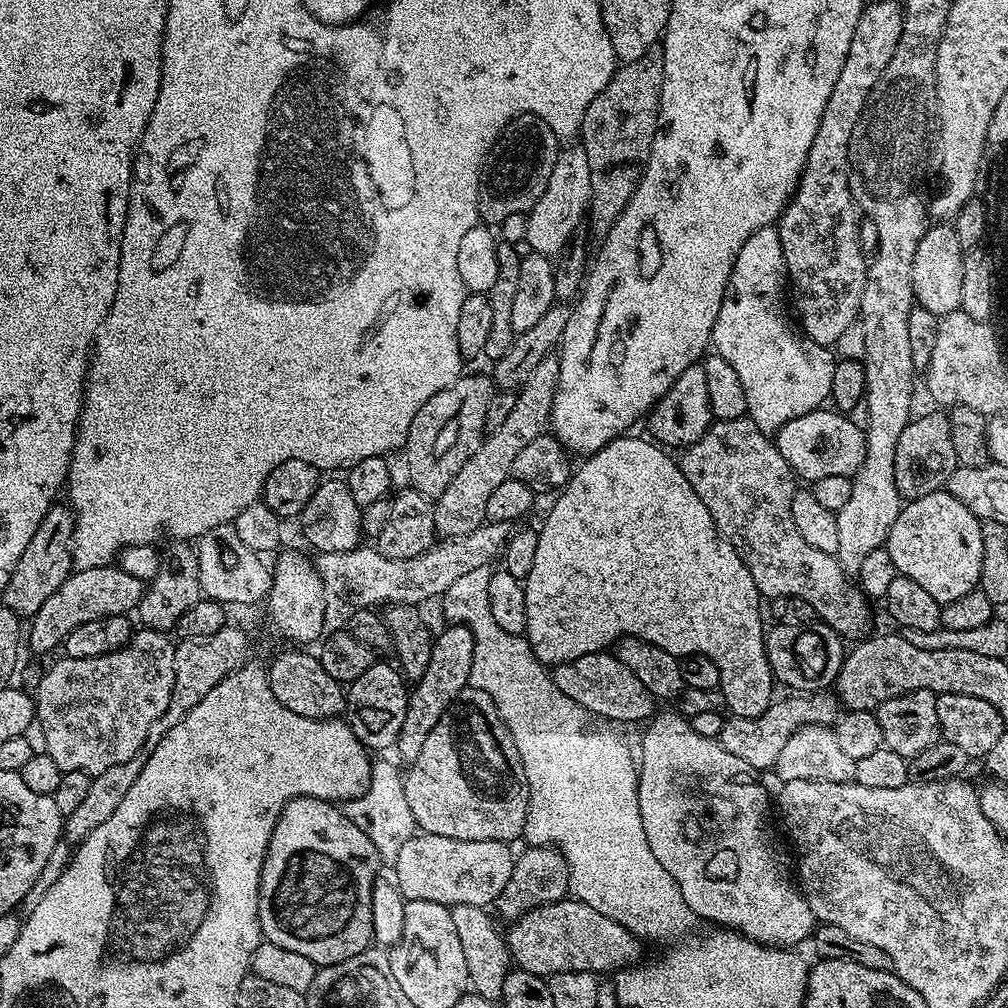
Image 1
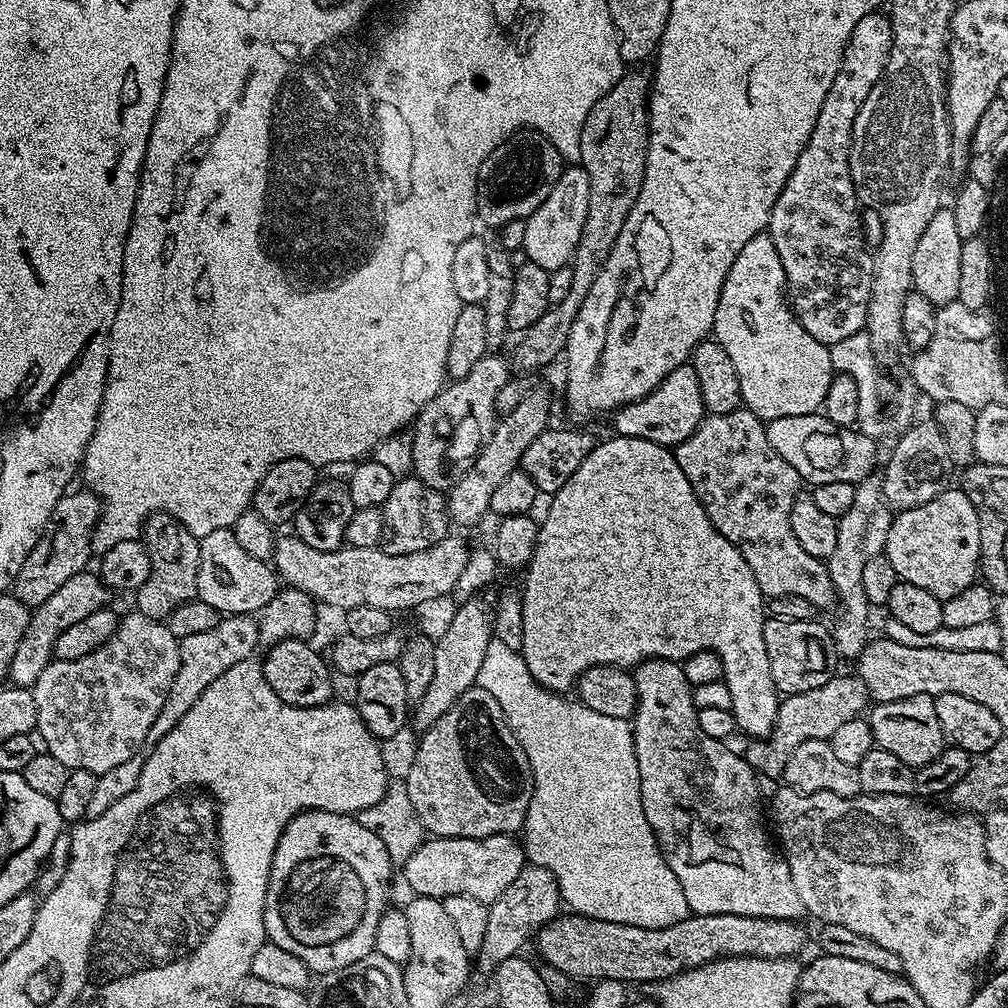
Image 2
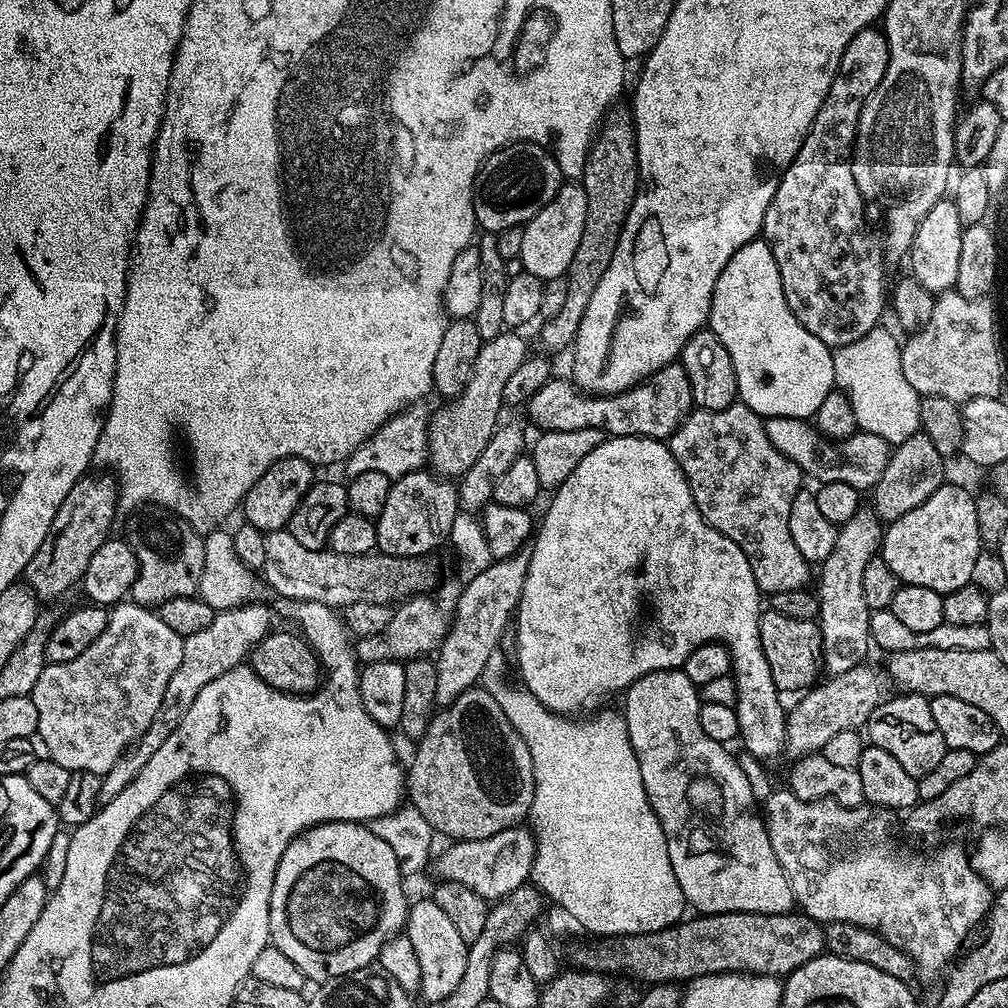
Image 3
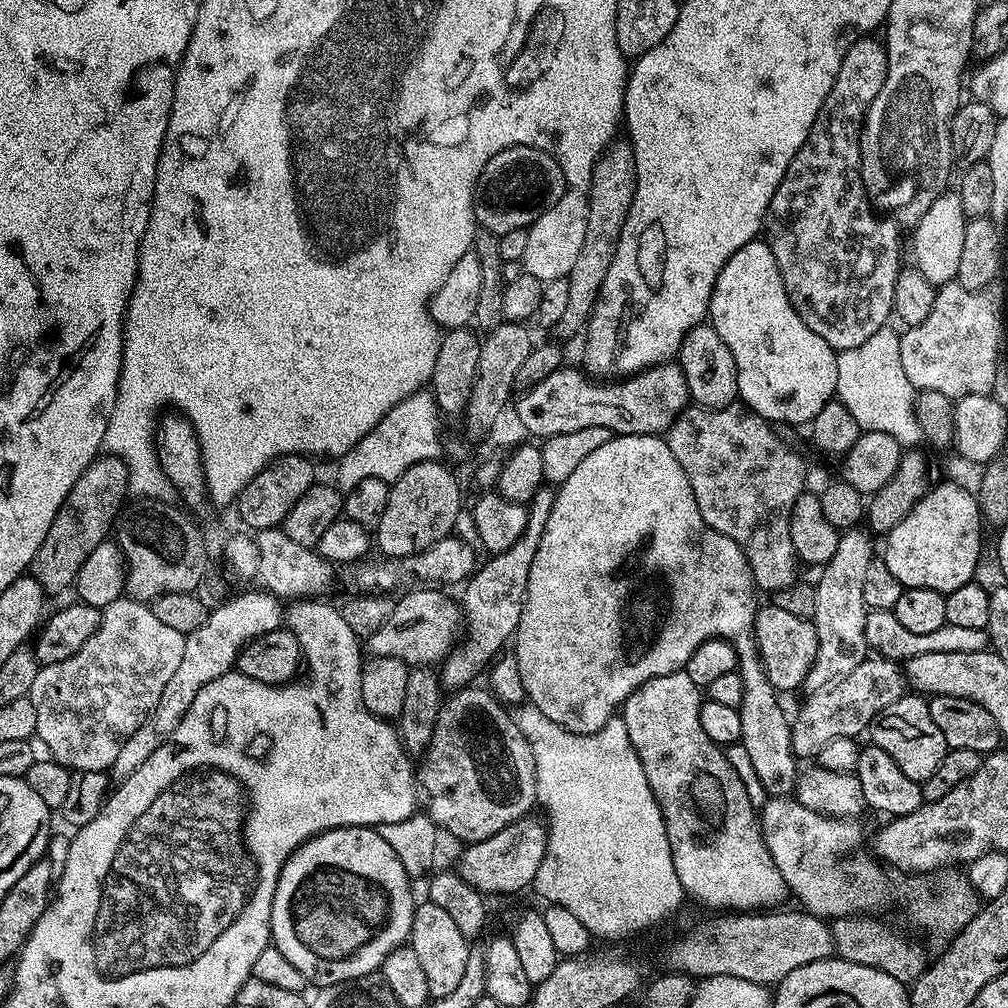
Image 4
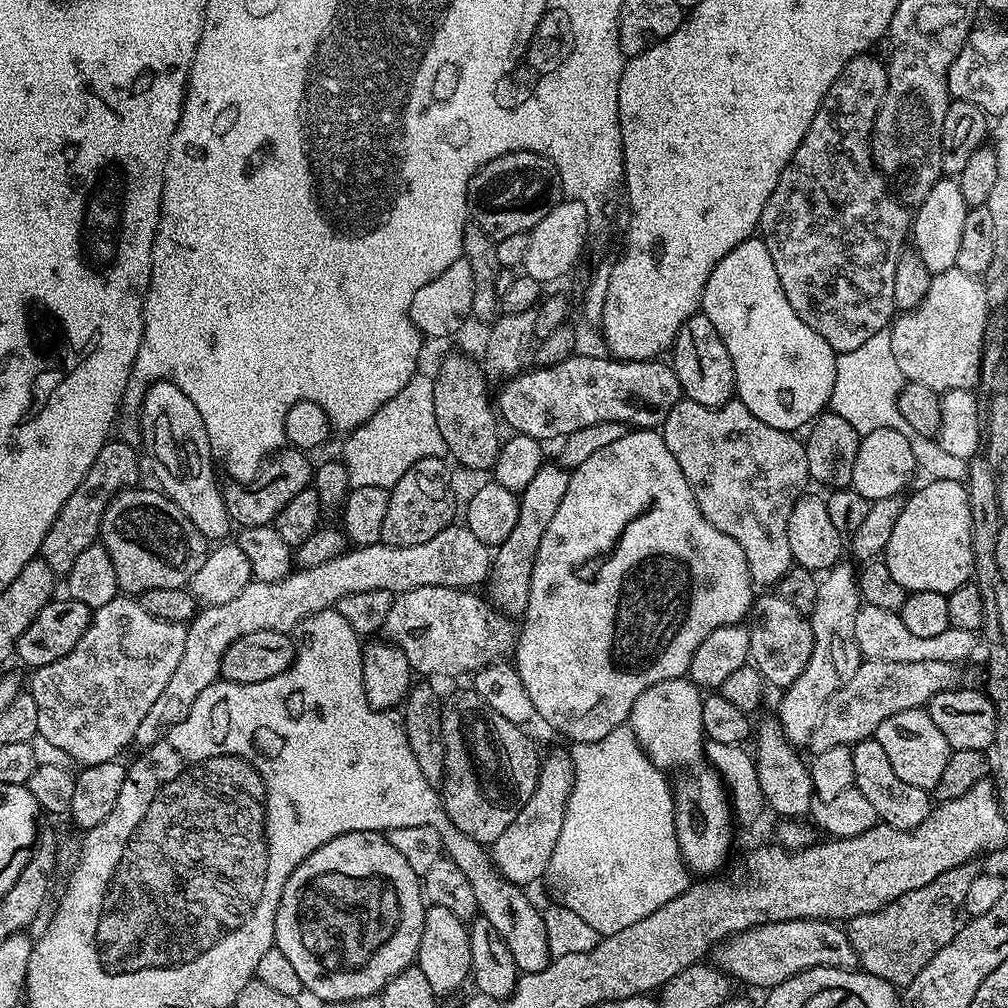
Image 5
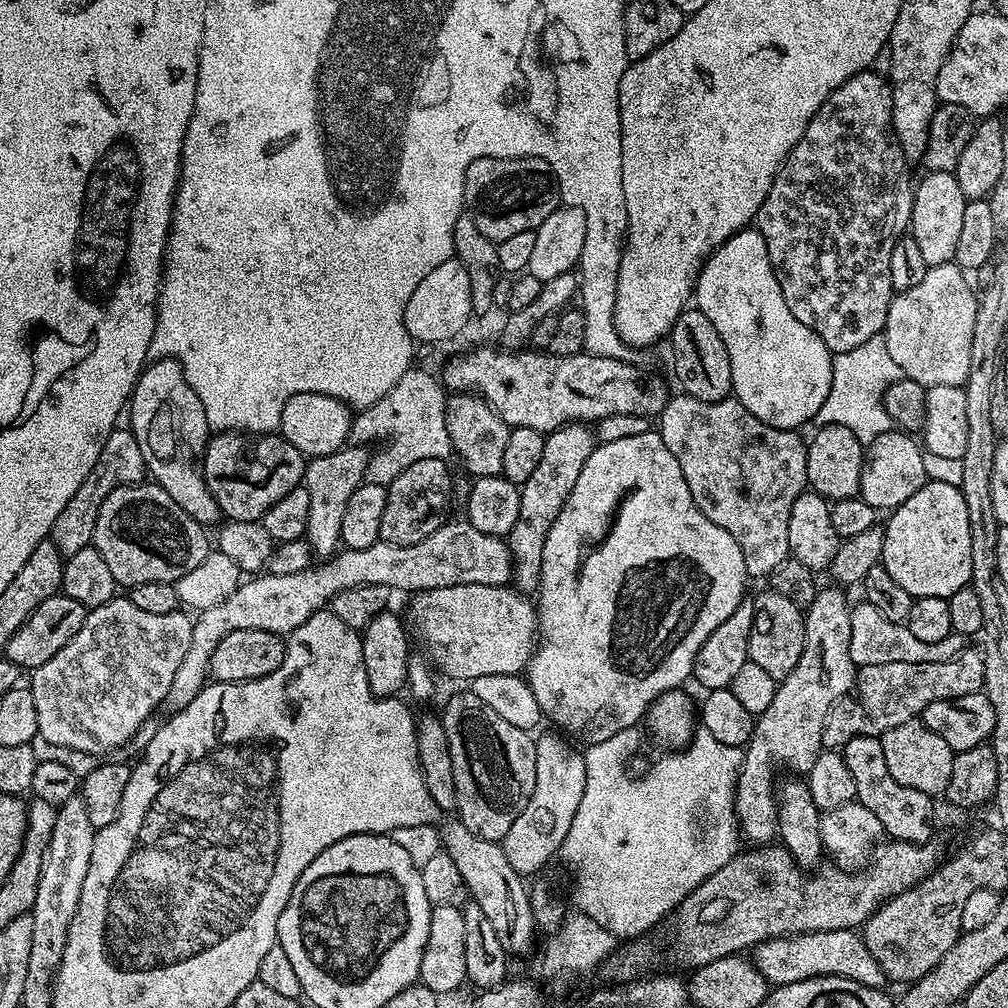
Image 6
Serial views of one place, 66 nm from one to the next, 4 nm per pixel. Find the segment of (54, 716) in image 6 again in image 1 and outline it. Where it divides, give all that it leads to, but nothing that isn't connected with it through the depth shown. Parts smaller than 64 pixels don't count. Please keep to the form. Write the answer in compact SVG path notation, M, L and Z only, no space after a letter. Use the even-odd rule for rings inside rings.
M141 627L139 630L133 631L132 637L128 640L128 644L124 648L120 648L117 652L110 654L102 654L98 658L60 658L57 664L52 664L44 672L44 677L40 680L40 685L34 688L34 699L36 701L36 724L42 735L42 743L46 746L47 756L54 758L54 762L58 762L61 772L85 772L88 776L97 776L102 774L102 770L110 770L110 766L118 766L122 762L130 762L130 758L134 758L134 754L138 754L138 750L142 745L148 743L148 735L150 734L150 726L154 726L154 722L158 722L158 718L162 718L162 714L166 714L166 706L170 706L170 694L174 690L174 654L176 653L176 644L168 641L169 637L162 632L156 632L152 628Z

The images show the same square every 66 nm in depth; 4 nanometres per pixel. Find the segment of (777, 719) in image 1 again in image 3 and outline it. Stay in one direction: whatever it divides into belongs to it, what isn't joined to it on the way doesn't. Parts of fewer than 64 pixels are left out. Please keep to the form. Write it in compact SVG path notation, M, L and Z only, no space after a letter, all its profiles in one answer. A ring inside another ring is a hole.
M867 663L859 664L856 668L846 670L846 674L841 676L828 676L823 682L817 683L815 686L807 689L799 697L800 700L796 704L796 709L787 713L786 719L786 738L784 746L787 755L792 755L792 758L801 756L810 756L819 753L826 746L826 742L830 742L830 738L834 738L834 734L838 734L842 730L850 730L851 732L863 729L868 723L870 714L874 714L874 710L879 704L883 704L886 699L884 693L884 684L886 685L885 677L876 668L868 668Z

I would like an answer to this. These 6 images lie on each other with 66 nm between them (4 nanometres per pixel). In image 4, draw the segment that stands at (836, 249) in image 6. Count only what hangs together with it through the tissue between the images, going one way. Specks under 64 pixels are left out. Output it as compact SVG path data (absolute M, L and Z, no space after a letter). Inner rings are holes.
M876 38L854 42L846 50L834 86L830 94L826 94L826 102L822 102L822 110L818 110L806 142L802 142L798 154L794 154L778 190L774 190L770 198L762 229L763 239L774 254L774 262L778 262L786 294L798 318L837 350L862 346L870 334L889 323L893 315L894 278L898 278L902 266L900 228L892 220L876 217L873 201L860 177L860 135L864 119L888 73L887 47L872 39Z

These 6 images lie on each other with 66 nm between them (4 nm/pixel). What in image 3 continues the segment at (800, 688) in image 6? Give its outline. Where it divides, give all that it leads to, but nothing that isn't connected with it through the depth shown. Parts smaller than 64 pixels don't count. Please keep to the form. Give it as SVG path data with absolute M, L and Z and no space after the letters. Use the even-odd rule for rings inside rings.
M861 506L858 514L850 518L850 522L839 525L834 542L834 550L830 558L826 558L823 564L819 565L820 588L820 615L818 623L822 634L822 646L824 647L823 671L828 676L841 676L846 670L856 668L859 664L865 663L868 648L870 649L870 609L866 606L866 597L862 595L862 574L866 570L866 562L870 562L873 556L877 555L882 544L882 521L871 507Z

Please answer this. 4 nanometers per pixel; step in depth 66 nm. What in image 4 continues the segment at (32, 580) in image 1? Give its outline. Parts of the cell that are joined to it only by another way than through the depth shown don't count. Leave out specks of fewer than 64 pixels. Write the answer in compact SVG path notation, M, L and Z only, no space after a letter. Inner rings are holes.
M101 454L90 462L90 466L86 466L86 470L82 470L82 478L78 478L70 494L66 494L66 502L62 502L54 522L50 522L46 542L42 542L32 560L31 575L43 585L45 593L60 592L75 585L82 562L86 562L94 546L113 531L116 517L126 503L124 495L129 495L129 492L128 467L120 456Z

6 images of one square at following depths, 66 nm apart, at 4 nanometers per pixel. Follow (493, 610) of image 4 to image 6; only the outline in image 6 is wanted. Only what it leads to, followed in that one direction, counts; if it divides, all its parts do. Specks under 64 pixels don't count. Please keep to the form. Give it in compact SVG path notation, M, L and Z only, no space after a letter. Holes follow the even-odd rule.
M584 422L566 424L556 432L547 433L538 467L535 468L534 474L530 474L530 478L526 478L526 482L520 485L518 522L514 522L514 530L510 530L510 534L506 537L508 548L512 551L514 584L519 591L532 594L539 589L542 546L546 546L546 534L550 534L550 526L554 526L554 518L558 518L558 514L562 514L562 506L566 506L566 498L570 498L570 490L574 490L574 482L578 482L578 474L582 474L582 466L586 466L586 458L590 458L597 443L593 429Z

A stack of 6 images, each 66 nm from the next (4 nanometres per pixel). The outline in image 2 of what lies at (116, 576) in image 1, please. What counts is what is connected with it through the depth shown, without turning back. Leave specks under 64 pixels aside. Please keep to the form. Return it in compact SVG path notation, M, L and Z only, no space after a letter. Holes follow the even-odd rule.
M85 570L74 574L59 590L54 590L46 602L31 609L32 617L18 641L18 650L14 650L14 662L10 662L8 680L17 688L31 688L38 682L38 674L46 670L46 666L53 659L54 649L58 642L58 634L81 618L94 614L94 610L105 607L109 603L110 589L100 579L95 571Z

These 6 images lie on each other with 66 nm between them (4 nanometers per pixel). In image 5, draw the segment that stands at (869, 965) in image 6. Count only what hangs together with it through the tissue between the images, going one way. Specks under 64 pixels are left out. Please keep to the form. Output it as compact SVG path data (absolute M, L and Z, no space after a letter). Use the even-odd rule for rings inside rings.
M783 920L759 924L717 944L715 956L720 971L728 973L735 981L742 980L761 990L778 986L786 982L786 978L794 978L794 974L802 974L811 968L855 969L858 964L847 931L830 920Z

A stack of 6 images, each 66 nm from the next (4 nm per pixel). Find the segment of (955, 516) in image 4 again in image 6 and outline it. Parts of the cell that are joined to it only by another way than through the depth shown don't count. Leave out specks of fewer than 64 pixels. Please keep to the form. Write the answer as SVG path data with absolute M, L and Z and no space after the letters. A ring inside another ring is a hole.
M928 480L902 506L891 509L888 524L883 525L884 545L882 546L882 563L884 569L913 598L929 596L947 600L958 594L958 590L969 587L972 582L970 566L970 514L966 514L966 498L959 488L950 486L950 482Z

